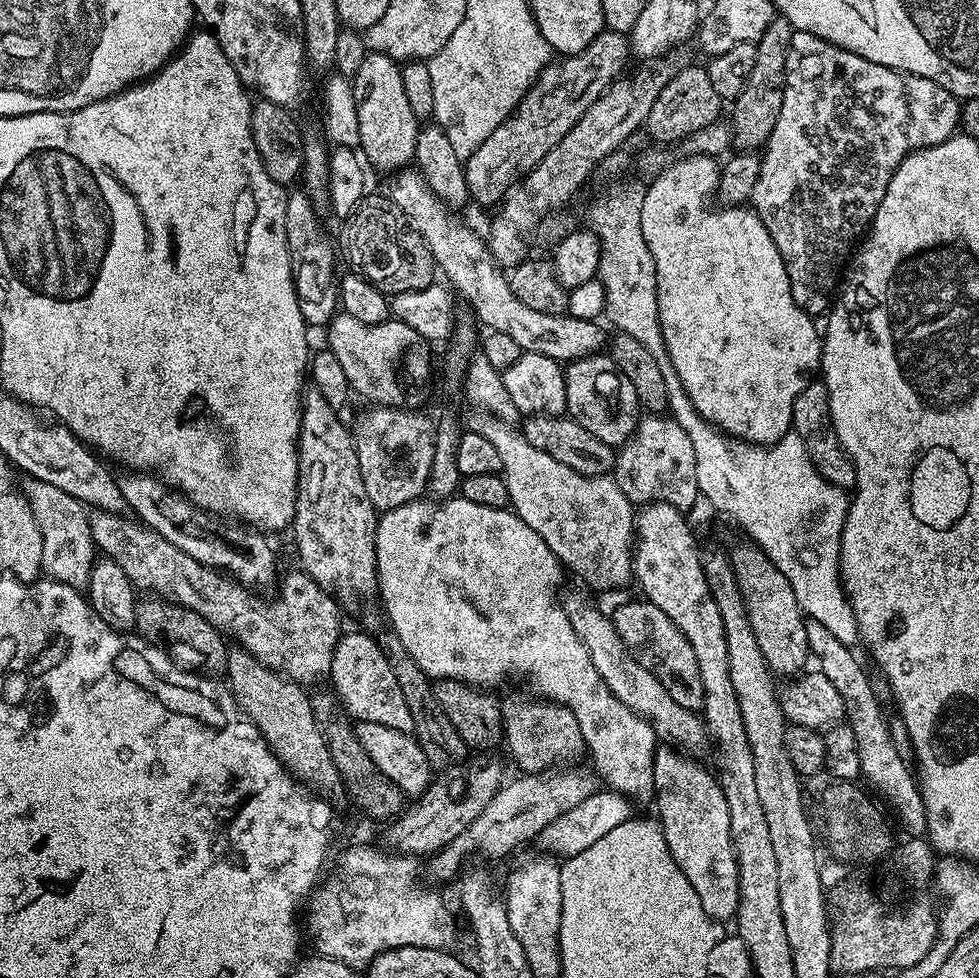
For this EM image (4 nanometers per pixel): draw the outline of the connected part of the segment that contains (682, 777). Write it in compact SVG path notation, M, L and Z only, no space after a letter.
M664 750L657 751L654 768L654 805L656 804L658 808L658 823L663 830L663 837L666 838L667 848L670 850L671 857L674 858L675 864L679 866L682 872L686 874L686 878L690 884L694 886L694 890L698 894L699 900L702 902L702 908L706 910L708 916L718 922L723 922L723 920L726 919L729 921L735 915L737 906L740 903L740 883L738 882L736 851L733 850L733 840L732 835L730 834L730 814L729 806L726 803L725 792L722 790L719 779L715 776L713 771L711 773L700 763L683 758L683 753L674 750L668 751L672 752L664 752Z

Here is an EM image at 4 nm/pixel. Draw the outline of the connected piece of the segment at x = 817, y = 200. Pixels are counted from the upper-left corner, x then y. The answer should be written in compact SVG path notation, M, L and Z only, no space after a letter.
M793 31L792 41L786 54L782 114L778 114L778 122L774 122L774 130L762 149L760 173L758 174L758 182L754 186L754 194L750 204L758 214L758 218L762 218L770 238L774 238L784 263L788 266L792 297L804 313L813 318L820 318L829 311L834 300L834 293L838 288L838 281L842 276L842 269L849 257L853 255L854 245L869 231L872 219L876 216L876 211L880 205L880 200L884 196L884 191L888 188L888 179L892 177L893 167L901 164L911 152L917 152L919 148L929 148L949 140L957 131L961 120L961 101L953 96L951 92L947 92L942 86L930 82L930 78L911 76L908 72L898 72L894 68L875 64L850 50L831 44L830 41L823 40L820 36L815 36L809 32Z

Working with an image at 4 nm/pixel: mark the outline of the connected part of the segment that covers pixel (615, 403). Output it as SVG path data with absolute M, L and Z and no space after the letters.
M608 354L584 356L581 360L571 361L564 368L566 382L567 411L602 442L613 446L623 446L631 440L642 419L642 405L634 390L634 382Z

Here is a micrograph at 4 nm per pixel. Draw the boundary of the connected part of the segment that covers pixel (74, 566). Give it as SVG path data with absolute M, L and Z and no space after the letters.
M33 478L25 479L24 482L23 496L32 505L32 514L42 536L41 569L51 579L61 580L71 588L83 589L90 580L92 561L98 556L98 549L90 532L89 511L80 501L66 494L66 490L58 490L58 486L50 486L50 482Z

